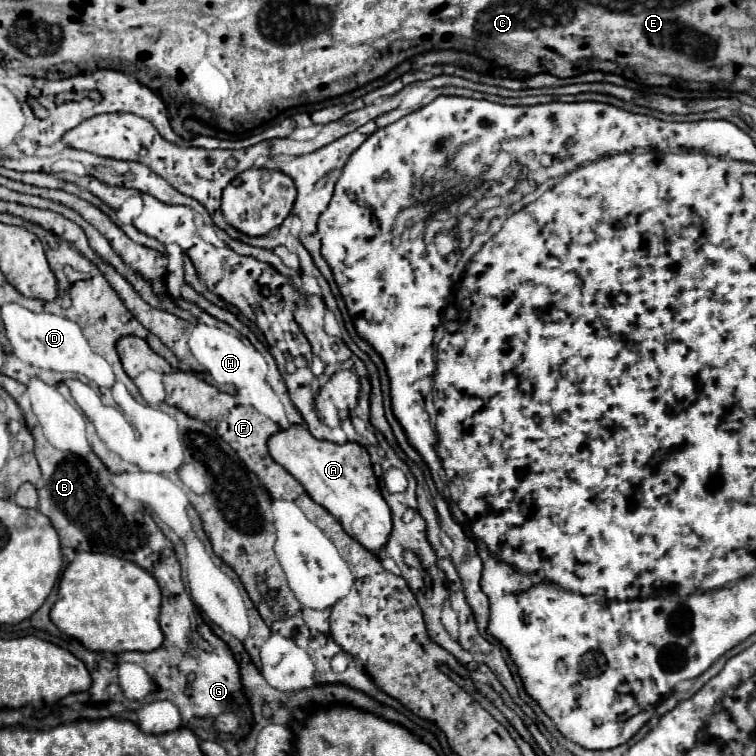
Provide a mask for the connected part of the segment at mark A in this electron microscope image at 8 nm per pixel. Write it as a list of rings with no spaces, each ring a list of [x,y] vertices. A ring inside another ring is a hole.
[[[291,424],[289,428],[279,428],[275,434],[271,434],[267,448],[271,458],[305,488],[313,502],[333,514],[351,538],[373,554],[385,546],[391,534],[391,512],[381,496],[369,452],[363,446],[355,442],[335,444],[319,440],[311,436],[305,424]]]

